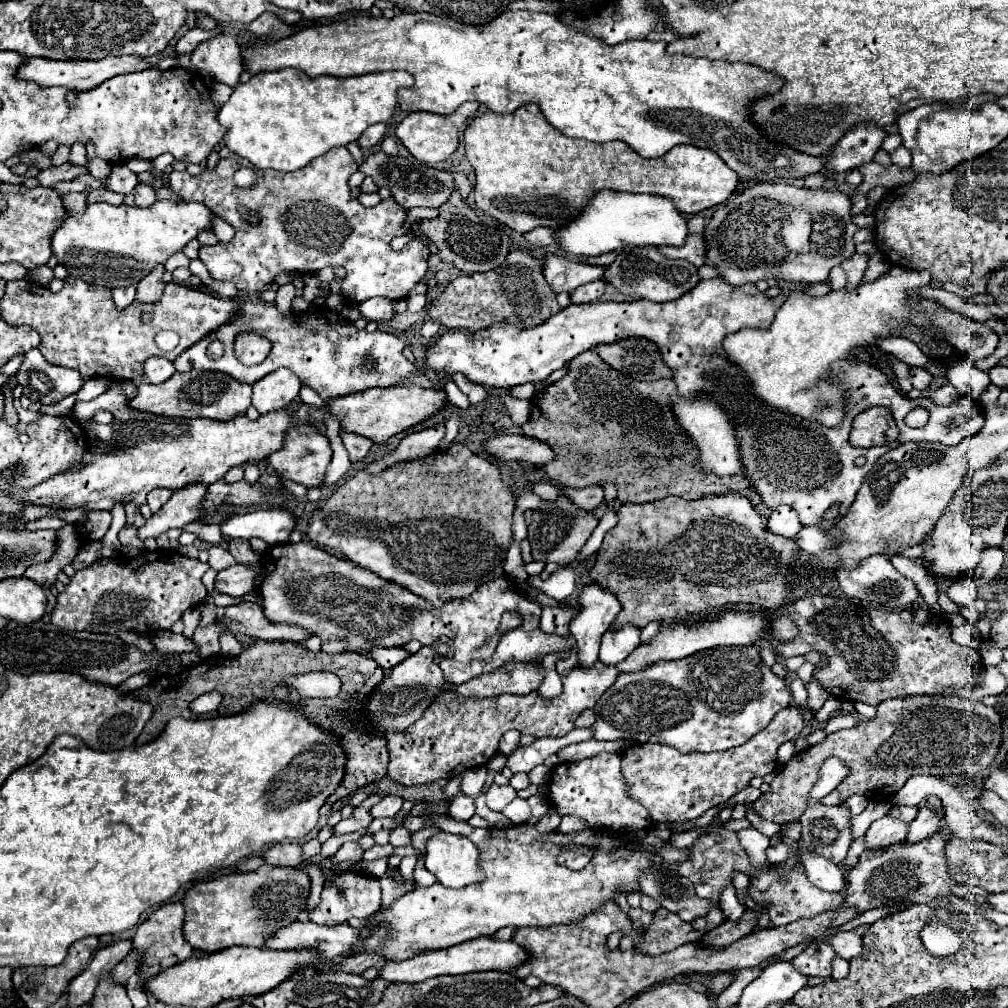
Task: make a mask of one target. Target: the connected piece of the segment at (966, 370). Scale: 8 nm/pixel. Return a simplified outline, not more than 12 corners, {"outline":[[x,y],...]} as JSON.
{"outline":[[967,362],[949,366],[947,378],[975,402],[991,384],[987,372]]}

